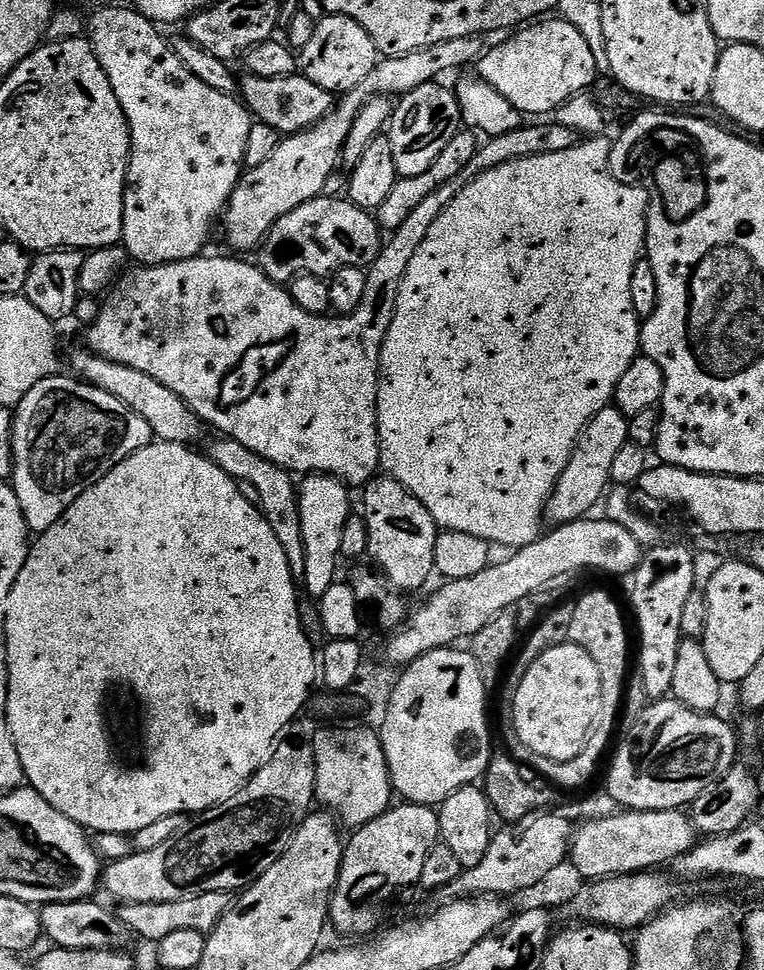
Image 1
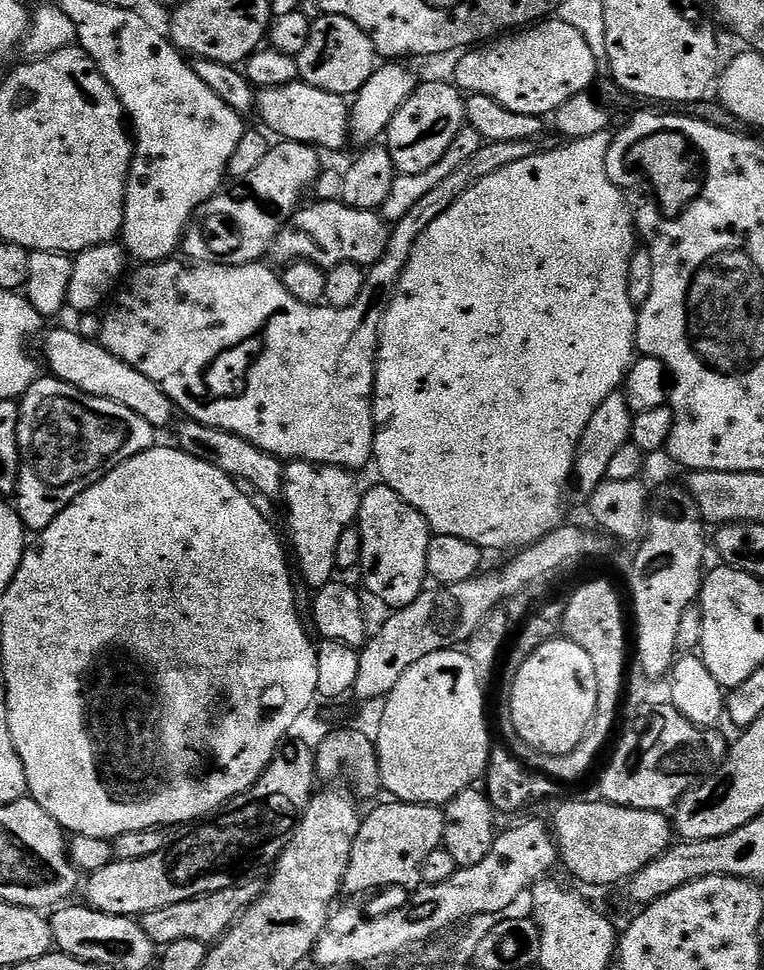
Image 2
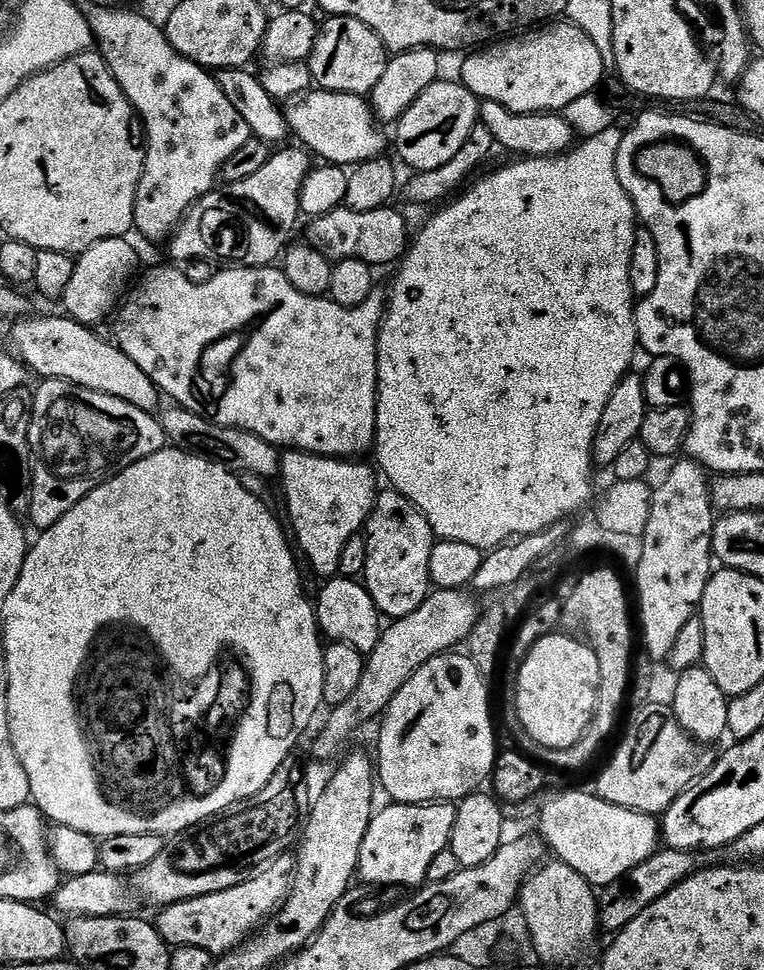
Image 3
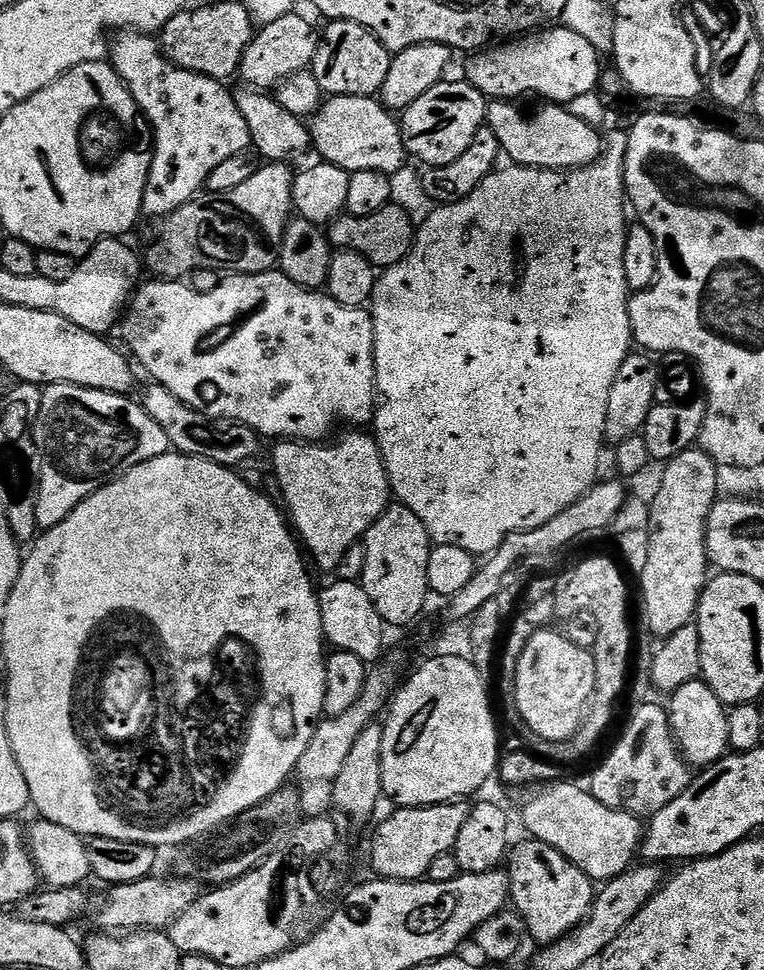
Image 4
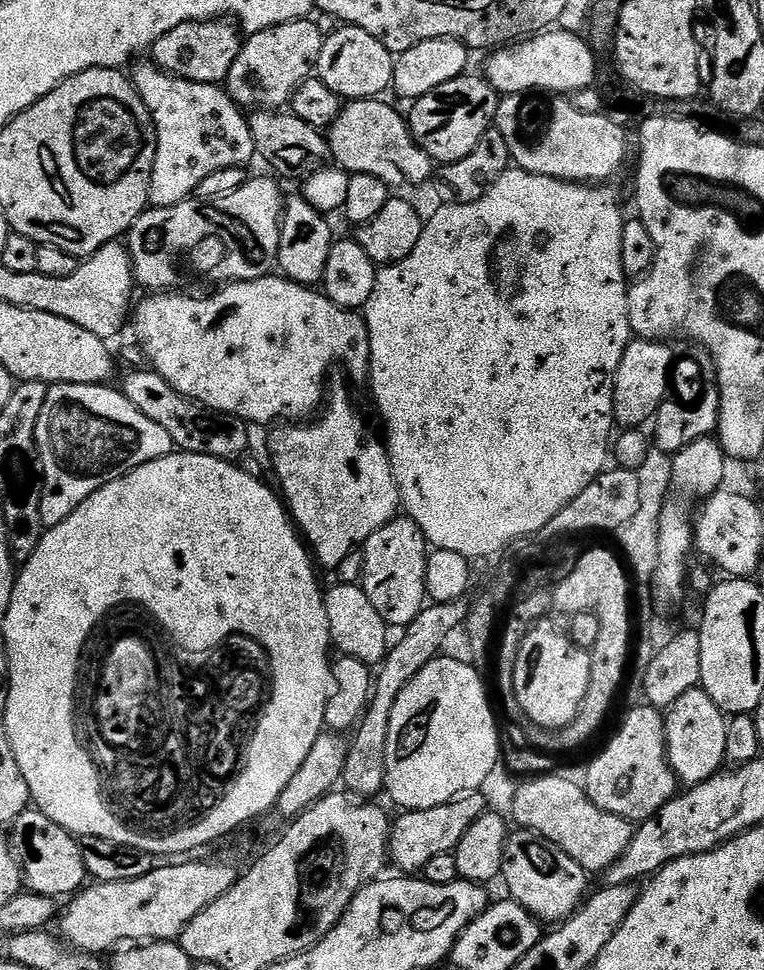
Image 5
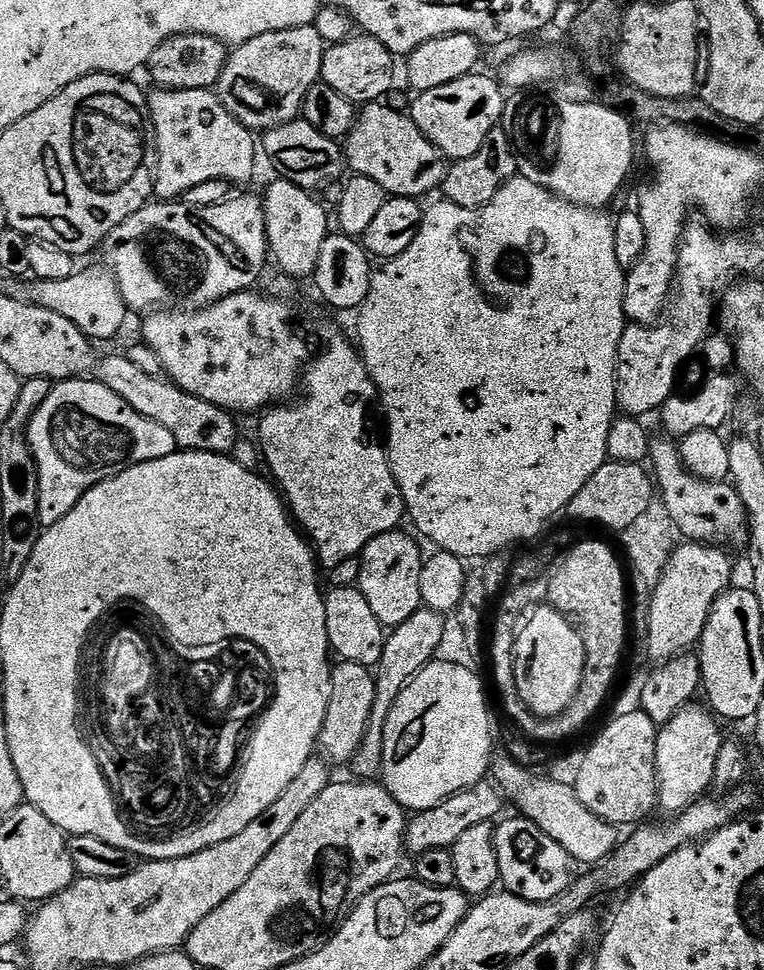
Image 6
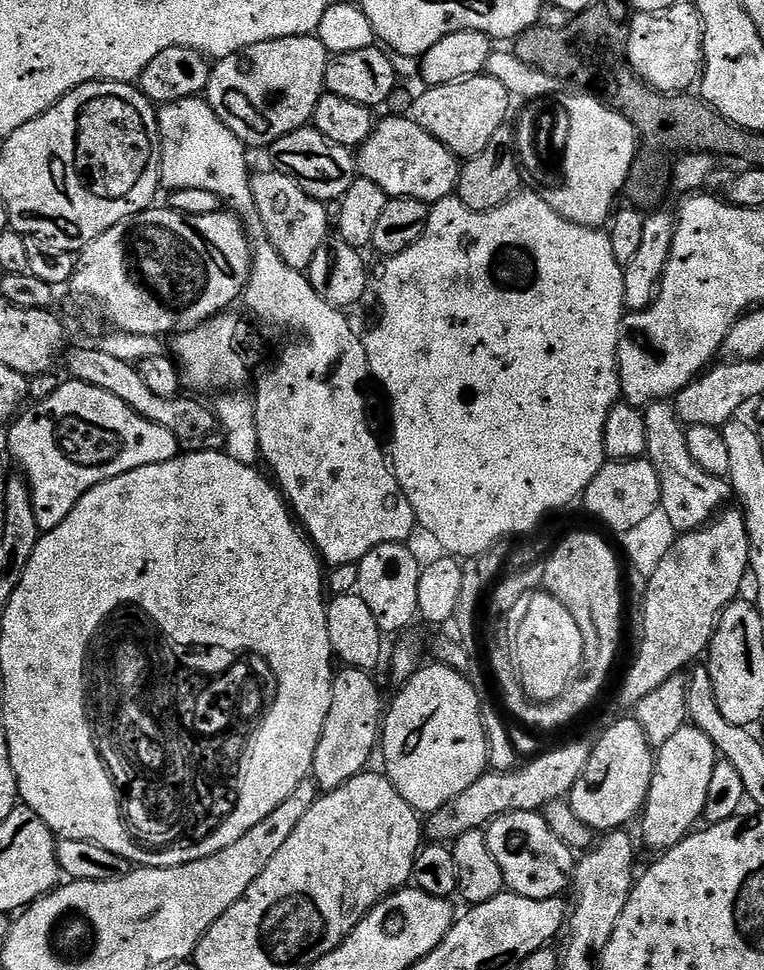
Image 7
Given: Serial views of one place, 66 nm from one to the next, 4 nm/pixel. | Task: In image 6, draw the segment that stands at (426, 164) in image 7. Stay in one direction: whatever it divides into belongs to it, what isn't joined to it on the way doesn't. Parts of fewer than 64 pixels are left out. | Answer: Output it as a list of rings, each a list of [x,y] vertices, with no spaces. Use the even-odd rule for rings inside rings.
[[[377,102],[375,104],[365,104],[359,109],[356,117],[356,125],[348,133],[342,144],[342,151],[347,164],[357,176],[369,176],[382,186],[389,197],[410,196],[413,198],[424,198],[427,192],[432,192],[441,187],[444,183],[446,171],[445,157],[441,156],[439,150],[429,142],[418,130],[418,126],[412,120],[411,115],[395,112],[392,108],[387,108],[387,103]]]

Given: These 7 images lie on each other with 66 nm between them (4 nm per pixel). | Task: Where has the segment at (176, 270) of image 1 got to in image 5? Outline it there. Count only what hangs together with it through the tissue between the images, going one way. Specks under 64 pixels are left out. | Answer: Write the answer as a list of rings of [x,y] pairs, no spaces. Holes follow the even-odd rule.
[[[280,274],[228,282],[221,288],[221,292],[205,300],[176,296],[180,294],[148,294],[140,305],[135,305],[130,316],[130,330],[136,335],[135,343],[144,351],[151,371],[170,382],[188,400],[211,412],[236,416],[249,426],[272,426],[277,422],[307,421],[325,399],[324,379],[335,364],[341,364],[356,380],[369,379],[368,328],[359,311],[339,308],[323,291],[295,284]]]

